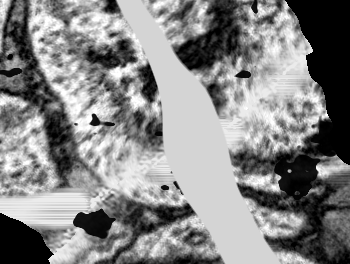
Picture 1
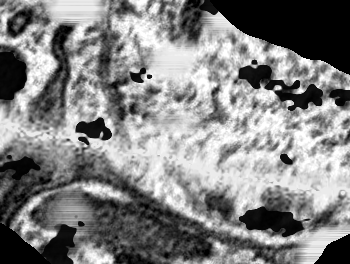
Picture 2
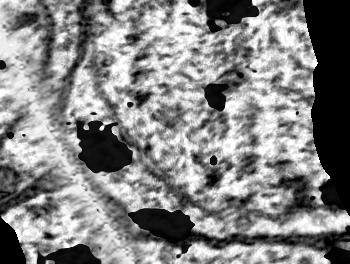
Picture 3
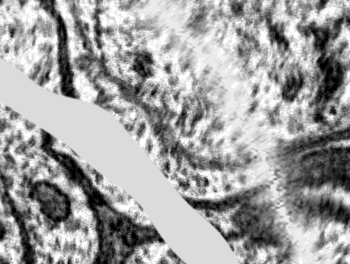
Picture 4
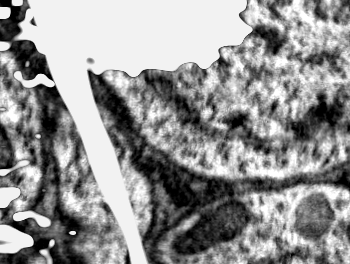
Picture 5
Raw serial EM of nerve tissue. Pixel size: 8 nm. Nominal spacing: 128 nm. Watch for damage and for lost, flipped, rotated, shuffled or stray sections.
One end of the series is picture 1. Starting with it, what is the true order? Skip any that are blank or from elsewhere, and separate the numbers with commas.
1, 5, 2, 4, 3

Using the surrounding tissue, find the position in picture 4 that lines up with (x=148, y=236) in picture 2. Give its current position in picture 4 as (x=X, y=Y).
(x=257, y=218)

